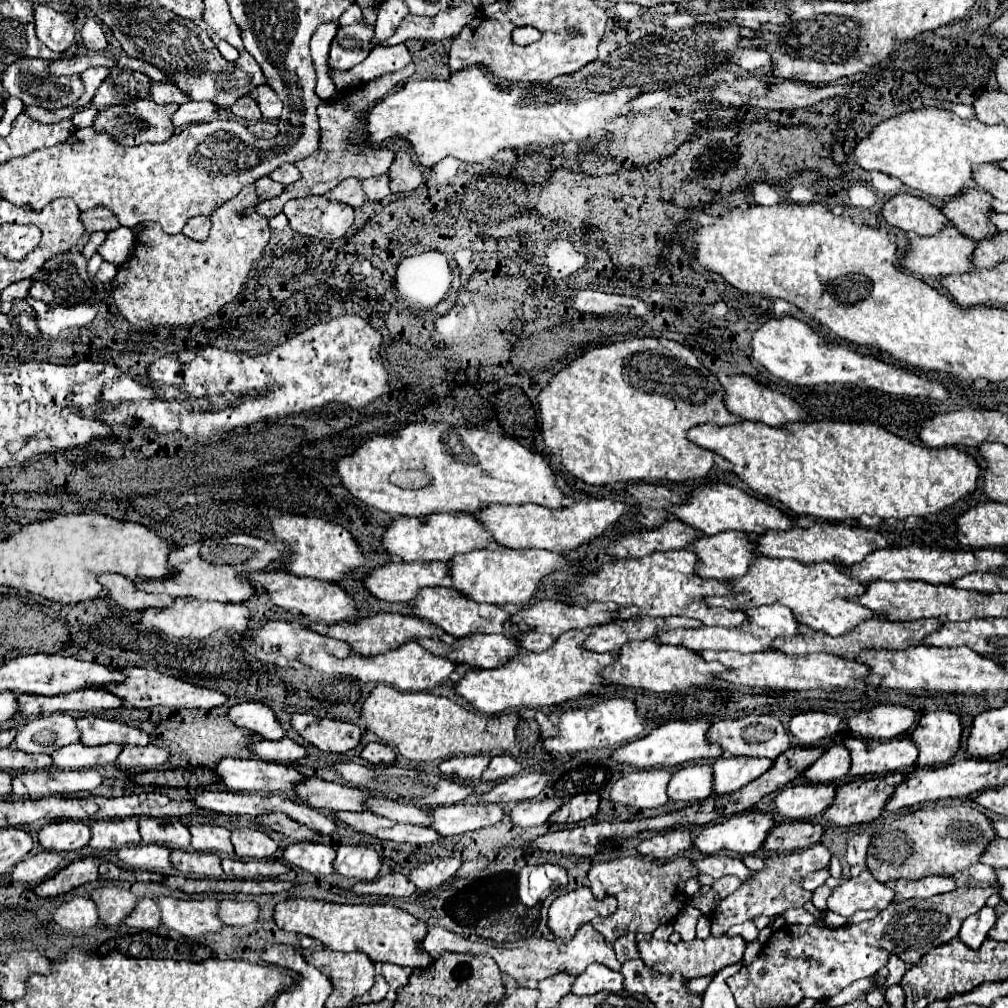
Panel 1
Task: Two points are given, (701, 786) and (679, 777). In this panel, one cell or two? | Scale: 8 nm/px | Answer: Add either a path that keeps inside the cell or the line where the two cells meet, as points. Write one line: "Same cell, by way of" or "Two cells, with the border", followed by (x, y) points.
Same cell, by way of (694, 779)

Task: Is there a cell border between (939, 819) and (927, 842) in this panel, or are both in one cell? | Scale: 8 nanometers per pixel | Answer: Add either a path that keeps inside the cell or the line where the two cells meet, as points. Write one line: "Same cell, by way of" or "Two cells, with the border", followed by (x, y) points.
Same cell, by way of (931, 830)

